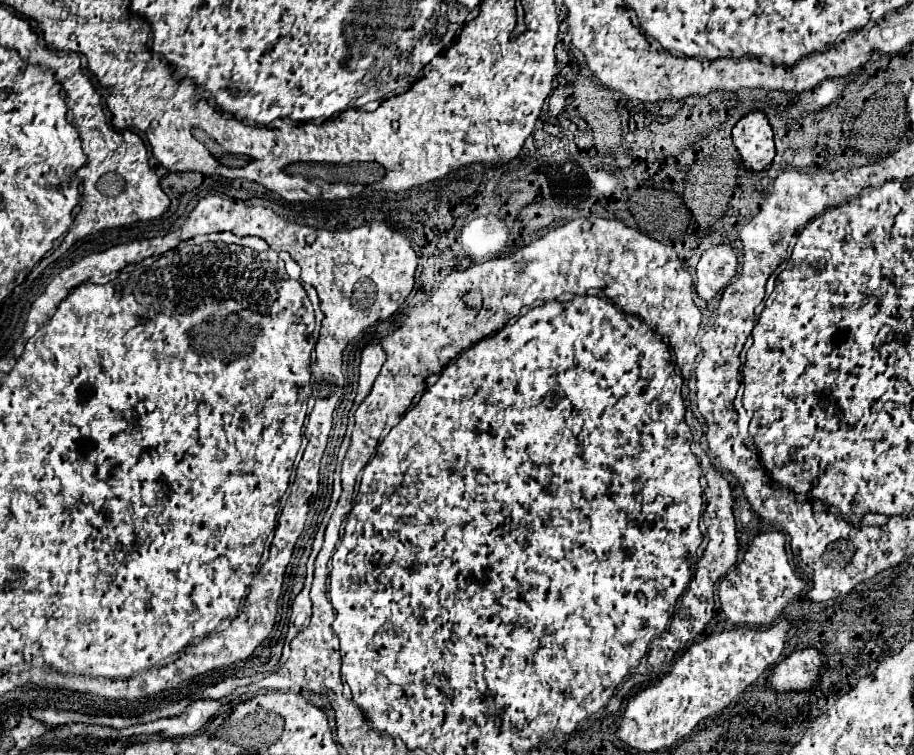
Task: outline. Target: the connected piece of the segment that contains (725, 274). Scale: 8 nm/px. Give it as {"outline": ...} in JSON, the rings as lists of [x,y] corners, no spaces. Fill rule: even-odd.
{"outline":[[[730,245],[710,247],[696,267],[696,293],[710,301],[714,299],[738,273],[738,259]]]}

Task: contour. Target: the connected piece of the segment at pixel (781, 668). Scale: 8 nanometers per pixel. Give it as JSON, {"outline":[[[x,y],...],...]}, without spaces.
{"outline":[[[816,649],[796,651],[780,661],[768,677],[770,689],[782,691],[804,691],[818,683],[824,657]]]}

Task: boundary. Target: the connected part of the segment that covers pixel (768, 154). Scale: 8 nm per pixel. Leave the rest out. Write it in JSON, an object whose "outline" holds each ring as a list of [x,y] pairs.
{"outline":[[[762,111],[746,113],[734,125],[732,139],[748,169],[764,171],[770,167],[776,153],[772,145],[772,127]]]}

